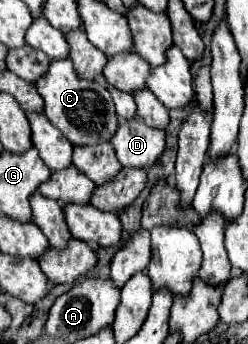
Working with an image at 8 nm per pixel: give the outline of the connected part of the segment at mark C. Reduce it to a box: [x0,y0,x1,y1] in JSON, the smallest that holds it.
[37,59,119,145]

